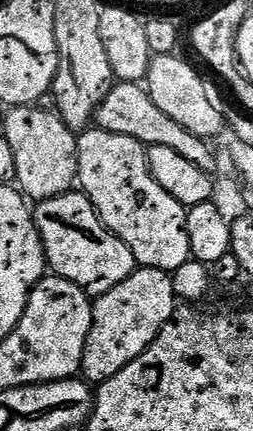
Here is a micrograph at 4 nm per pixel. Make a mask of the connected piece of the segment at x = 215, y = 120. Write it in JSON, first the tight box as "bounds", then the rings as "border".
{"bounds":[147,53,227,140],"border":[[[176,53],[156,55],[149,63],[147,89],[151,100],[162,112],[167,112],[175,124],[183,124],[187,132],[206,140],[214,140],[227,130],[227,114],[209,95],[209,86],[197,75],[197,70],[189,62],[177,58]]]}

